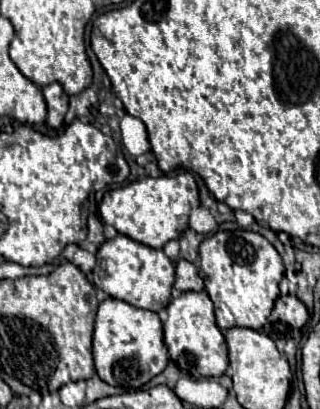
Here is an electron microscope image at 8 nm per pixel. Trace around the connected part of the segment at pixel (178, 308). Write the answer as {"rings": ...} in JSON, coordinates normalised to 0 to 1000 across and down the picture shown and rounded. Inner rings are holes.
{"rings":[[[641,709],[628,714],[572,714],[559,729],[541,729],[522,748],[522,787],[509,792],[509,826],[528,856],[534,880],[597,919],[691,919],[709,905],[709,846],[691,807],[672,792],[666,738]]]}

